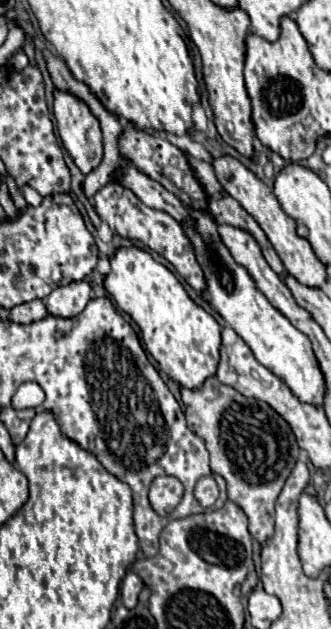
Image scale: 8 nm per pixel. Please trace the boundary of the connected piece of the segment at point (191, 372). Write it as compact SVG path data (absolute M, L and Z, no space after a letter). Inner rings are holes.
M120 247L110 257L110 273L104 277L104 289L114 297L116 307L132 317L140 327L144 347L178 385L188 389L202 387L206 377L216 375L220 361L220 325L196 305L176 275L156 263L148 251L140 247Z

